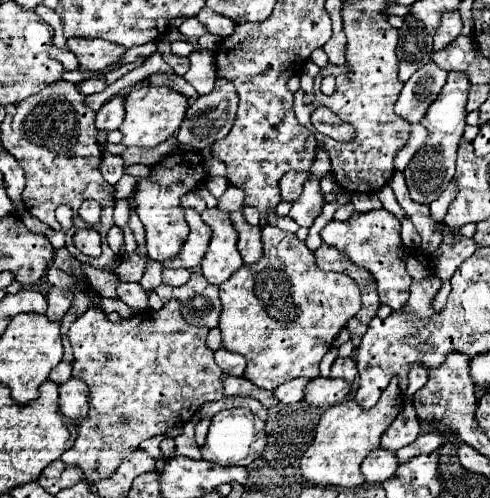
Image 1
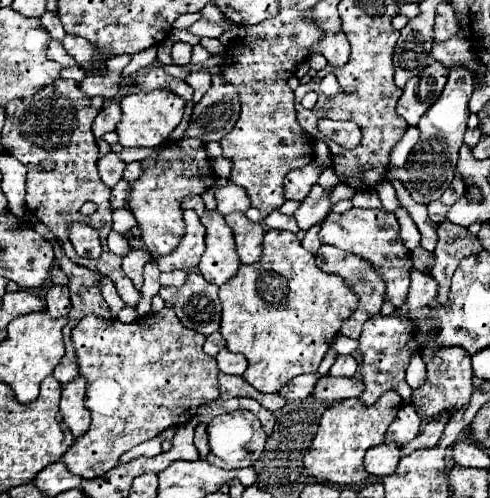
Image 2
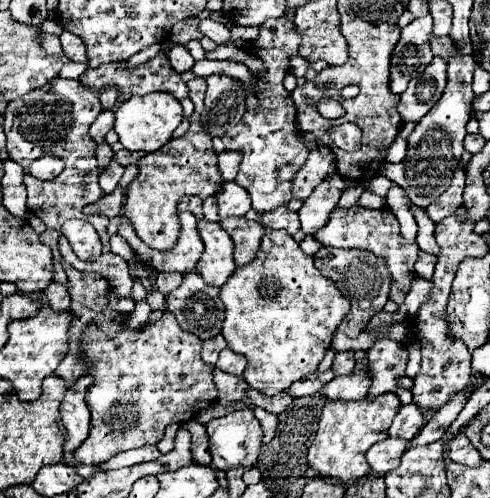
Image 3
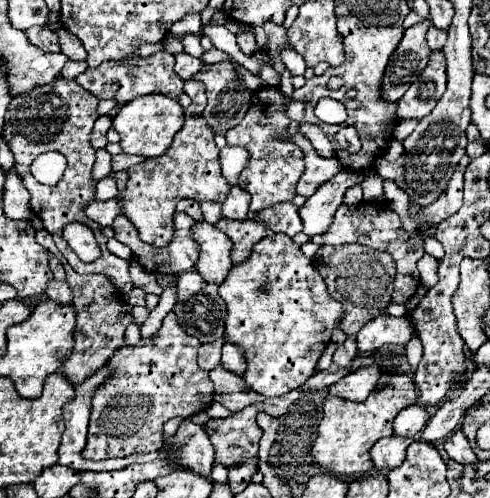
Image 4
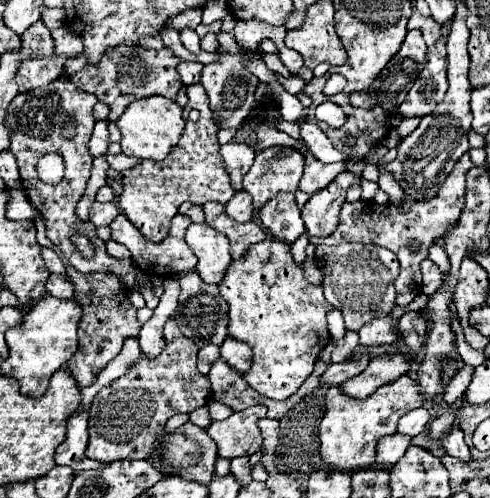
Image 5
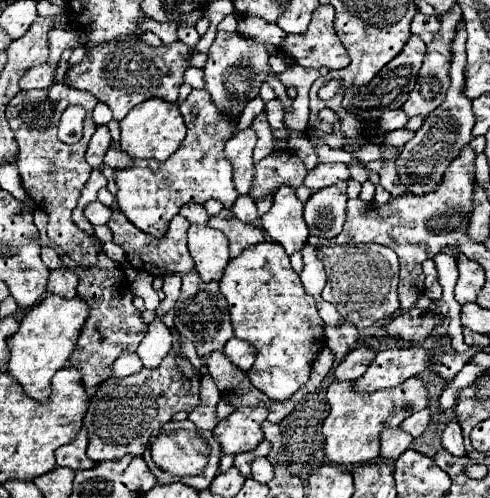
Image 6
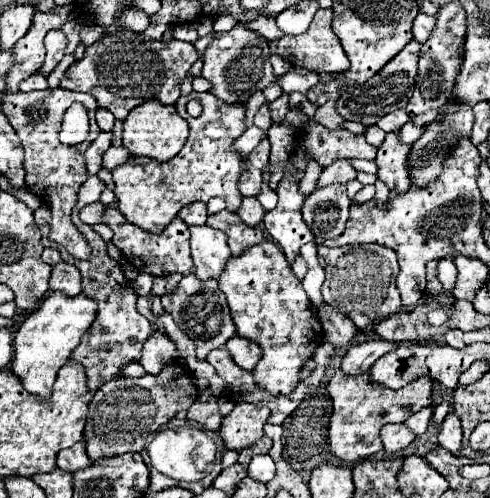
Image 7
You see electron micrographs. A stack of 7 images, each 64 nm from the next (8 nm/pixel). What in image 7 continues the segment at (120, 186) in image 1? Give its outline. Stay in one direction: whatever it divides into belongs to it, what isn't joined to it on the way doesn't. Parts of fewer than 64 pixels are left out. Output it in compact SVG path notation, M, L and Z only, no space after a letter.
M102 202L88 204L80 210L80 220L86 224L98 224L98 222L102 222L102 216L104 216L104 204Z

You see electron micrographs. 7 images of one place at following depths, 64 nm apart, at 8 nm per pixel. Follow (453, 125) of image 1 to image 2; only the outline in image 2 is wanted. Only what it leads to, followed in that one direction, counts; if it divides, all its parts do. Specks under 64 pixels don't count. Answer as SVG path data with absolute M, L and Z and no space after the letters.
M450 68L448 82L440 94L440 98L428 108L428 112L420 118L418 128L420 128L420 142L414 146L410 152L406 164L402 168L388 168L388 176L398 178L404 182L408 188L410 196L418 204L430 204L438 200L440 194L444 194L444 188L452 184L454 180L454 170L458 162L458 150L462 146L462 136L466 132L466 120L470 116L468 112L468 100L474 90L474 76L466 68Z

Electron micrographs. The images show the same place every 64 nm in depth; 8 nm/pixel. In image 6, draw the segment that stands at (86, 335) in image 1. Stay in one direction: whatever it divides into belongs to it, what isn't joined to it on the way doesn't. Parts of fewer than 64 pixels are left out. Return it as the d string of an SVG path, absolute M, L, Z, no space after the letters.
M170 330L172 352L164 356L158 368L142 368L138 374L120 380L106 380L98 386L94 398L90 400L88 412L84 416L84 426L88 430L88 458L94 462L118 460L126 454L142 456L150 448L150 438L160 434L162 424L166 424L176 412L192 412L200 404L202 378L198 370L180 352L180 332Z

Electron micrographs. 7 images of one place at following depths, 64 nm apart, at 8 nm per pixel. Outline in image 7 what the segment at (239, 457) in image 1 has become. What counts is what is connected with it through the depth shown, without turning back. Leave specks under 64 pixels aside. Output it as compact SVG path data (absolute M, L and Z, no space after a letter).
M236 404L234 410L222 418L222 426L218 436L224 440L226 450L244 450L256 444L264 432L262 426L266 424L270 410L266 406L256 404Z

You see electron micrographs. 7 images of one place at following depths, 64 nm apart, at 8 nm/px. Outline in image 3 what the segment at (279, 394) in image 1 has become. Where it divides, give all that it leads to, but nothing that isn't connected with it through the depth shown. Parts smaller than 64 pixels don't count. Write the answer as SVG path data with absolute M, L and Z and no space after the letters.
M328 370L328 372L324 372L324 374L316 372L316 374L312 374L312 376L304 378L304 380L296 380L296 384L292 384L292 388L288 388L286 392L288 392L290 396L294 396L294 398L312 396L312 394L316 394L316 392L320 390L320 386L322 386L324 382L328 382L328 380L332 380L332 378L334 378L334 372L332 372L332 370Z

